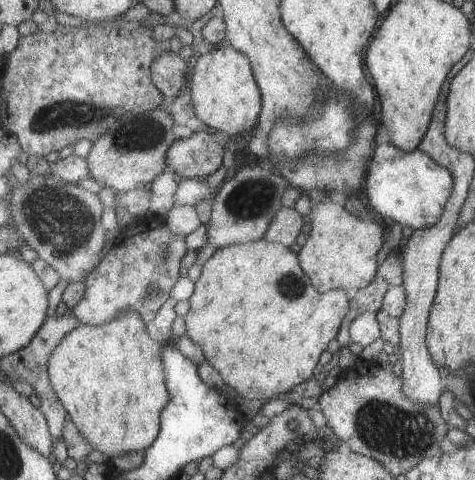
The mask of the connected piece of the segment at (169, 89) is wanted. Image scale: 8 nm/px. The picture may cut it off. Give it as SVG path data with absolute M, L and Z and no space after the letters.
M164 52L153 64L152 71L156 85L164 94L166 111L172 110L174 100L189 83L187 60L178 52Z

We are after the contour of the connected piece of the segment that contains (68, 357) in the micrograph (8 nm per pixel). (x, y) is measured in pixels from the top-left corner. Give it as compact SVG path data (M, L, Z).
M137 311L125 313L106 325L79 325L56 348L48 372L53 388L73 421L92 447L107 458L128 452L148 452L159 438L162 414L172 401L164 365L164 346L153 340L145 328L147 321Z

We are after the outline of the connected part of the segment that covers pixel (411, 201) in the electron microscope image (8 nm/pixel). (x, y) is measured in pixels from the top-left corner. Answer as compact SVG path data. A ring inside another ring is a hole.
M383 137L371 160L365 190L372 208L385 220L417 229L435 226L440 221L455 184L454 174L426 152L405 152Z

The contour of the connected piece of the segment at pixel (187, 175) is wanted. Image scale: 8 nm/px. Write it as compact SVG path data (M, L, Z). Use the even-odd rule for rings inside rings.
M197 130L188 138L177 139L168 150L168 169L181 175L183 179L205 178L221 168L224 163L223 146L219 146L209 131Z

